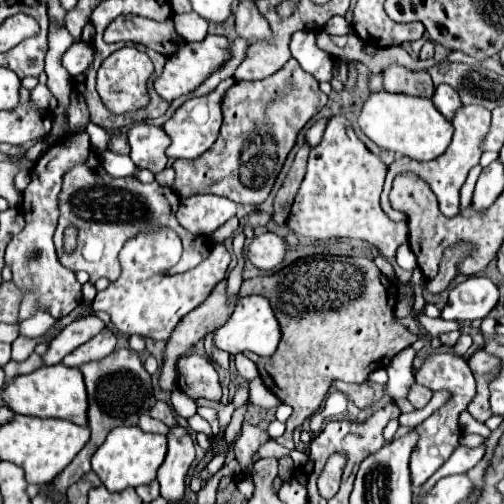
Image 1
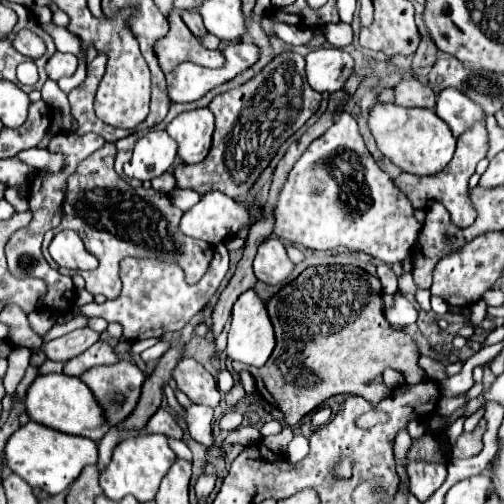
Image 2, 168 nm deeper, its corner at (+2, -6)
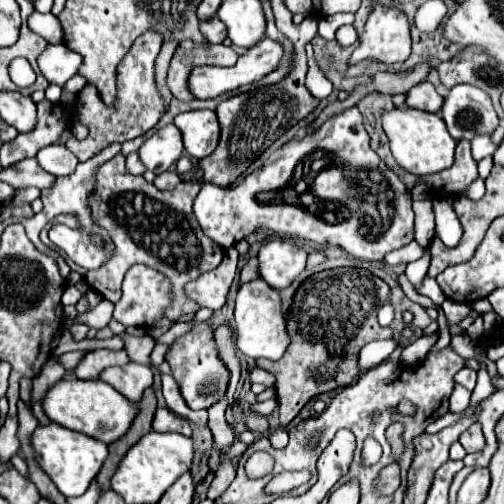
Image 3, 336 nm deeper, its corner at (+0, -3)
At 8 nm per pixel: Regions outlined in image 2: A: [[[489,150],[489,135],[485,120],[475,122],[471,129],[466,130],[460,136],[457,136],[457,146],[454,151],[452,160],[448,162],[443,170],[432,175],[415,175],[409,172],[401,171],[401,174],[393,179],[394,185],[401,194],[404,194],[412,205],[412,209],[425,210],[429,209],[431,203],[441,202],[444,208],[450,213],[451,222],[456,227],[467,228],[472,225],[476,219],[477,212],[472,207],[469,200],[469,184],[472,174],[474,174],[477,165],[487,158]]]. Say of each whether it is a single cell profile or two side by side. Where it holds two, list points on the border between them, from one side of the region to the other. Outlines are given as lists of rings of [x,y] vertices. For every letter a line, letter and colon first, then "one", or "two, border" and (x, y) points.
A: one

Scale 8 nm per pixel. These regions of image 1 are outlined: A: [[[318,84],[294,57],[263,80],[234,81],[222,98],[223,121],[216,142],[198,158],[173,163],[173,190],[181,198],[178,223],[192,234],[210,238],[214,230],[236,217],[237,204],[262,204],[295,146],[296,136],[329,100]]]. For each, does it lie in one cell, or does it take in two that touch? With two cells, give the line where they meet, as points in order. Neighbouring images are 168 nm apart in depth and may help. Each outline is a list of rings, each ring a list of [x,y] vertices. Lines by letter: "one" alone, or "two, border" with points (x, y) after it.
A: two, border (181, 199), (196, 193), (211, 192), (223, 195), (237, 203)

